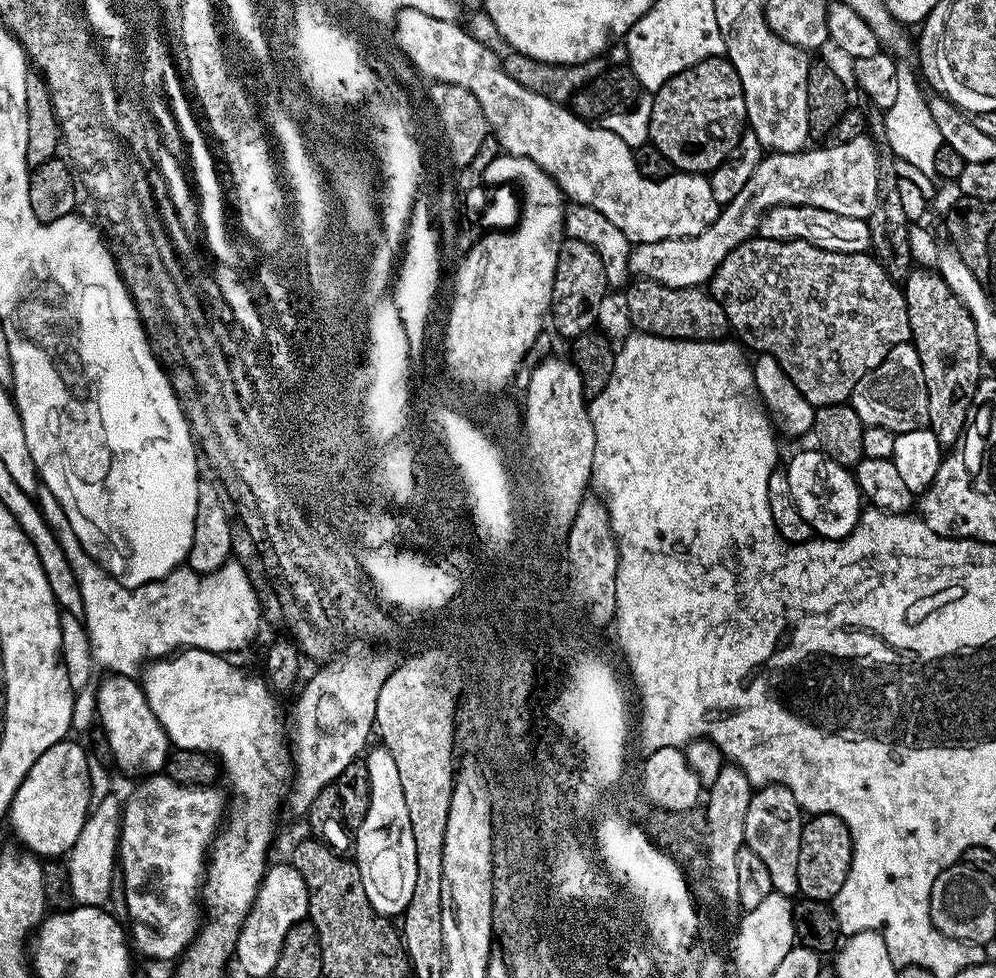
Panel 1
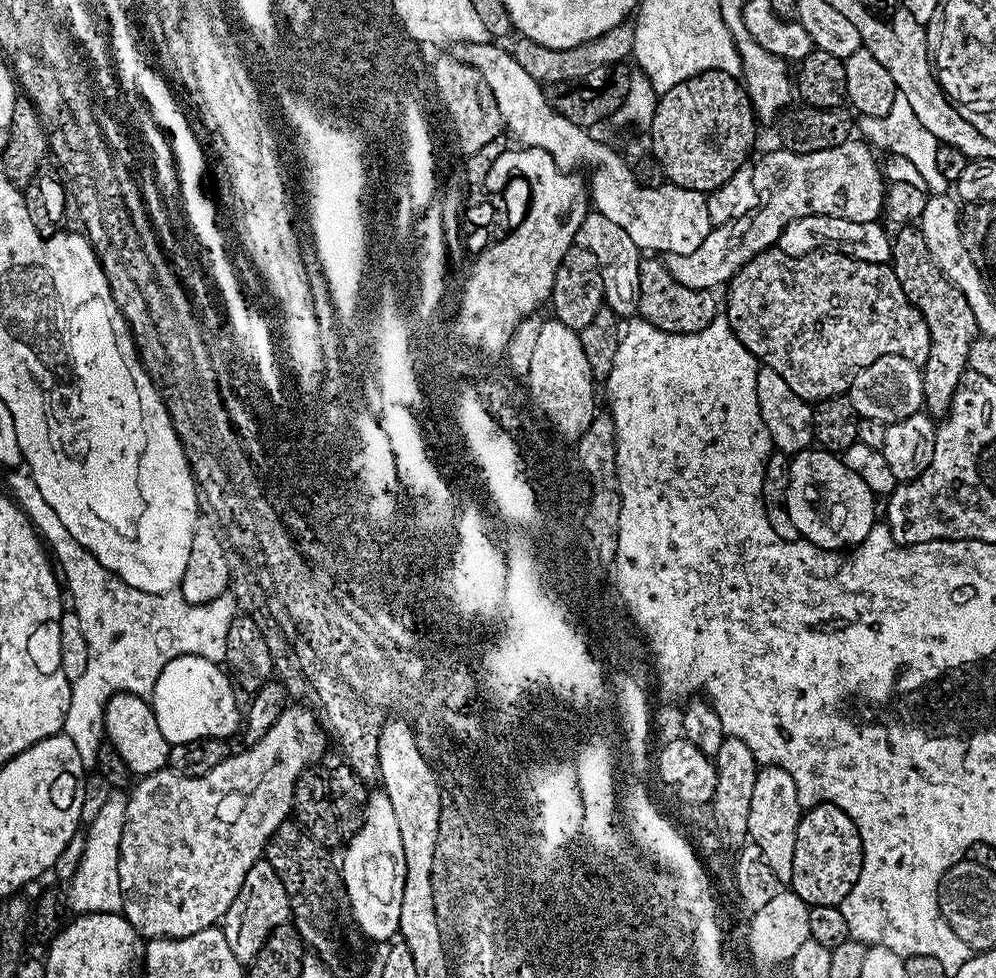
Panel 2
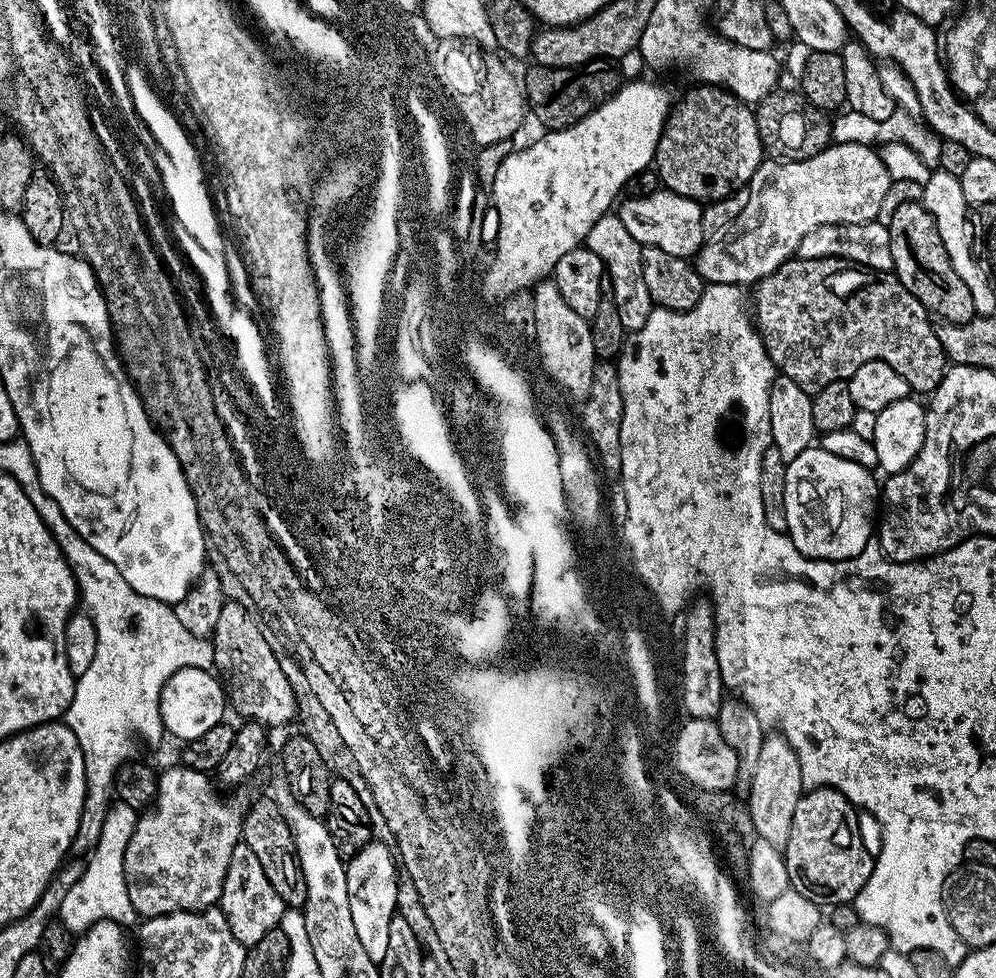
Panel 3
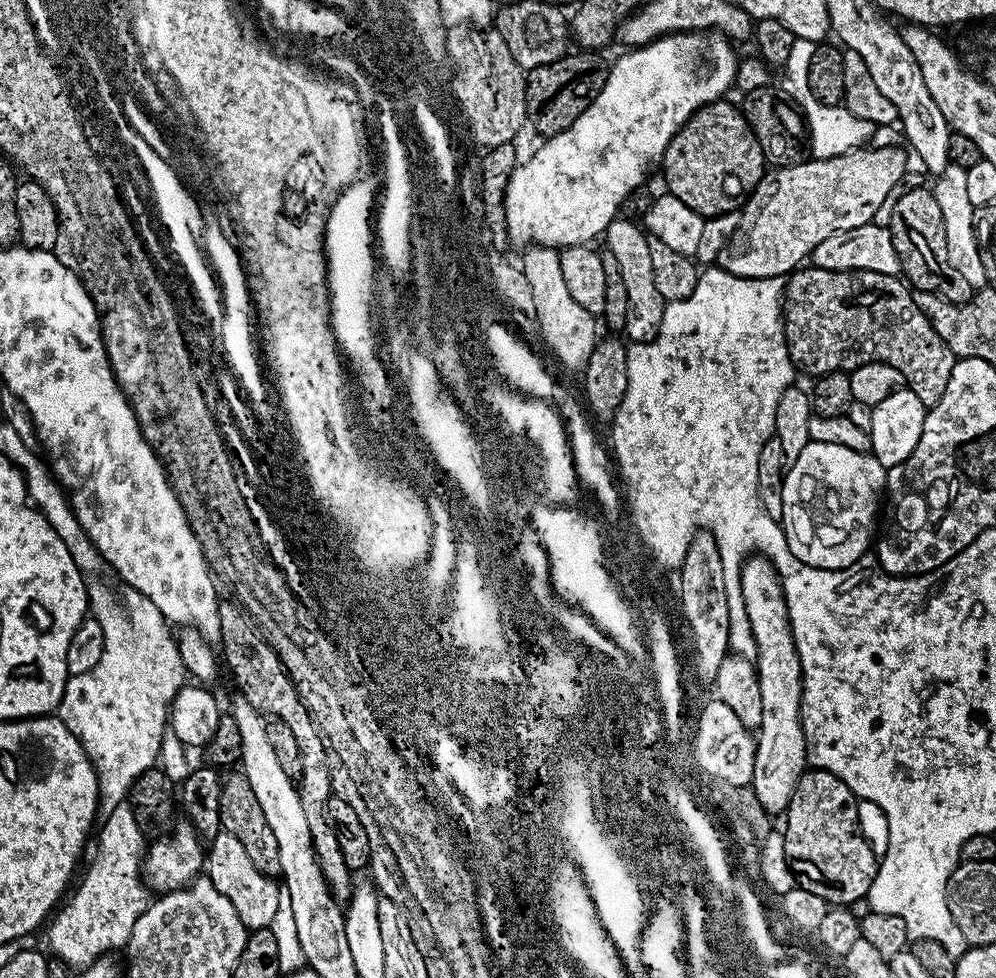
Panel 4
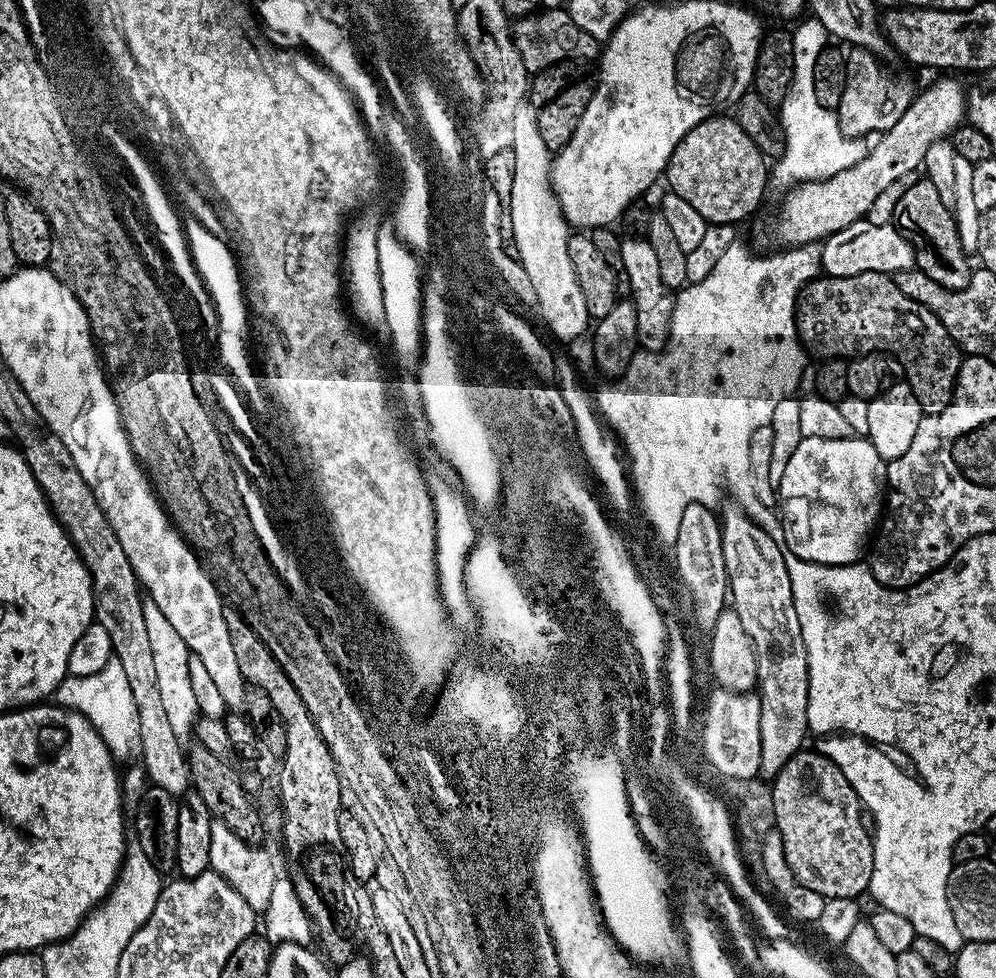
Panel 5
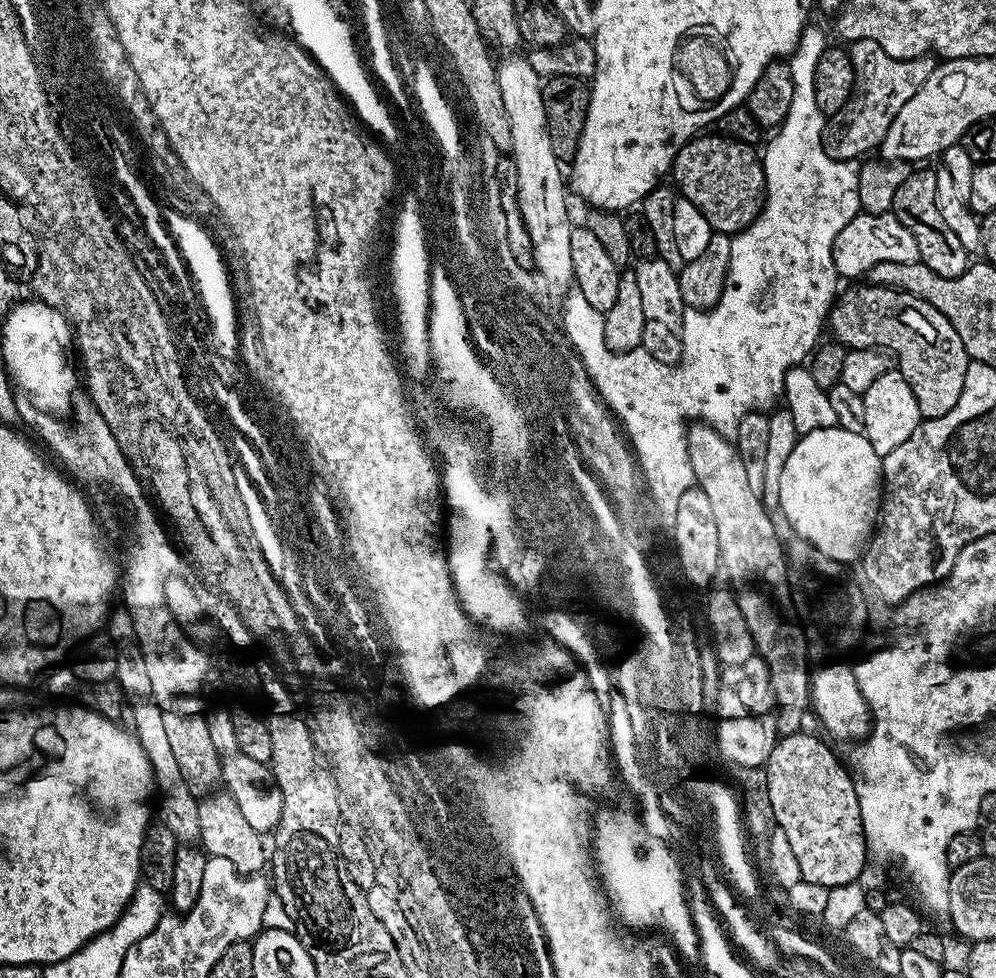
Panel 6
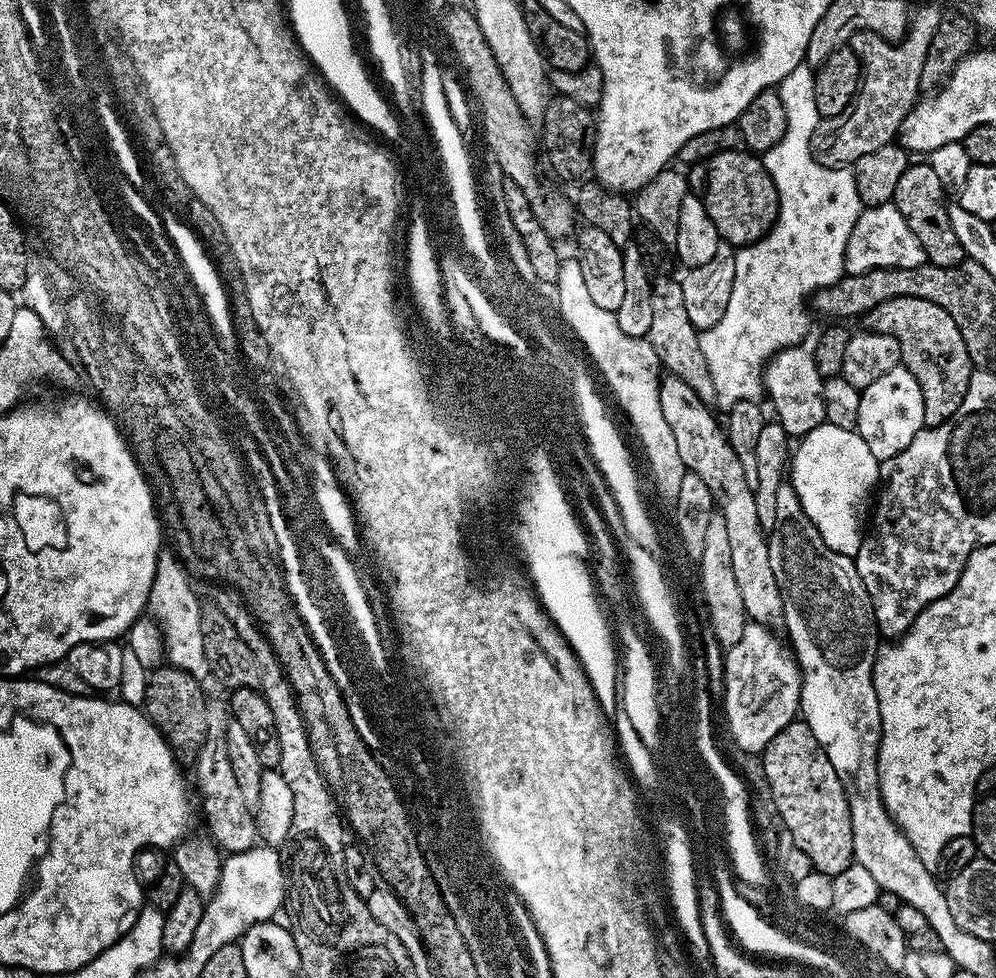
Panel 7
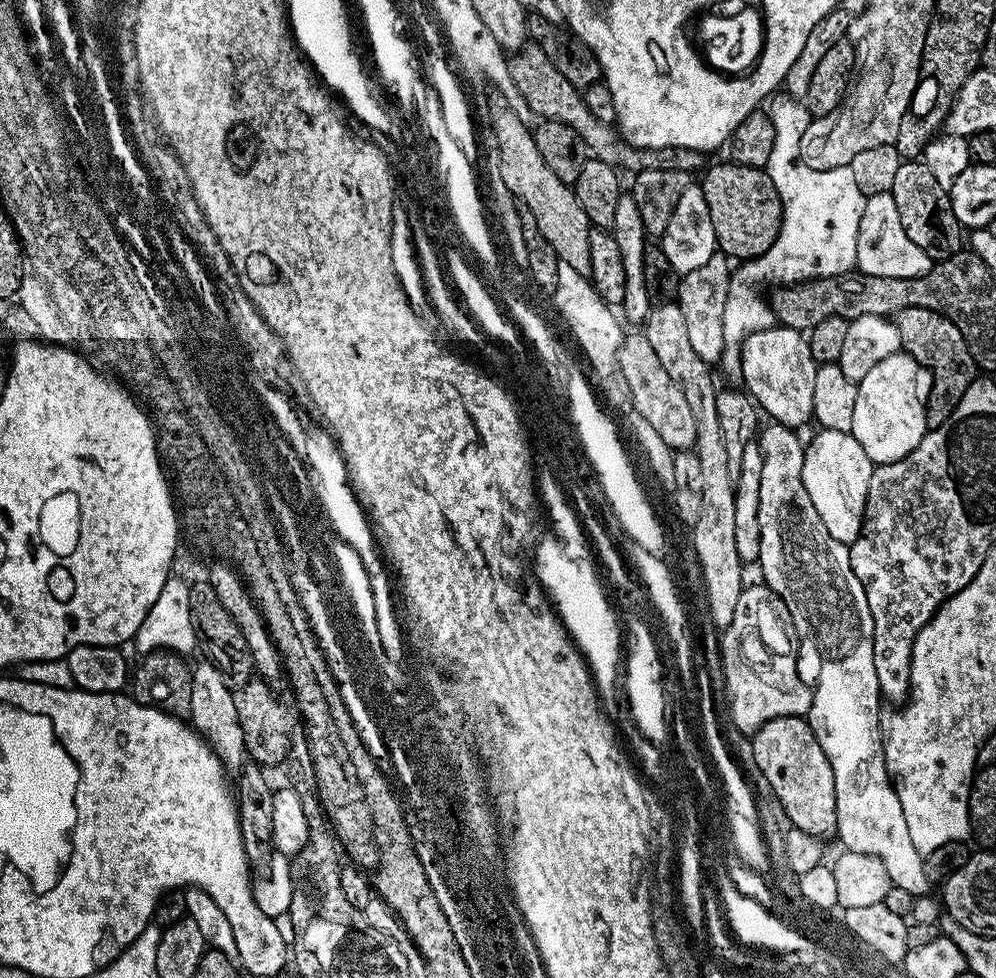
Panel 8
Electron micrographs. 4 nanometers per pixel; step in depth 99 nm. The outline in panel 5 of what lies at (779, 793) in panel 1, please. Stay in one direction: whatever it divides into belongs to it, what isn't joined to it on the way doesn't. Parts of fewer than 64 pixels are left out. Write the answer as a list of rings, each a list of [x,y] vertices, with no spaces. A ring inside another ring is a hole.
[[[732,502],[729,503],[729,505],[729,508],[726,509],[725,512],[722,512],[720,533],[722,534],[722,554],[726,558],[726,570],[728,571],[728,579],[730,581],[730,604],[738,614],[738,618],[742,618],[742,626],[746,626],[746,634],[750,634],[750,642],[754,642],[756,661],[758,662],[756,678],[758,681],[758,695],[760,698],[760,776],[764,778],[775,778],[775,776],[784,769],[786,762],[790,762],[790,758],[794,758],[794,754],[805,747],[804,736],[807,737],[809,735],[808,663],[806,662],[806,646],[802,642],[802,626],[798,622],[798,610],[796,609],[794,594],[792,593],[792,587],[790,586],[788,556],[786,555],[785,549],[781,547],[774,538],[770,538],[770,534],[766,534],[766,530],[759,528],[759,526],[744,513],[743,508],[741,508],[739,504]]]

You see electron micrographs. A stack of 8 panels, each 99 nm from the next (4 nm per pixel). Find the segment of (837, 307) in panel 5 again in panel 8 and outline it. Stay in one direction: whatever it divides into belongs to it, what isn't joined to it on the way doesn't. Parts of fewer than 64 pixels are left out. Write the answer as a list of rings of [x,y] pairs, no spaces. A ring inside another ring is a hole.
[[[907,308],[897,312],[894,322],[898,326],[900,346],[908,355],[932,375],[932,385],[926,406],[926,422],[929,429],[942,426],[950,414],[962,402],[962,394],[966,394],[966,386],[977,379],[978,365],[966,346],[966,338],[962,338],[962,330],[950,318],[938,314],[929,308]]]

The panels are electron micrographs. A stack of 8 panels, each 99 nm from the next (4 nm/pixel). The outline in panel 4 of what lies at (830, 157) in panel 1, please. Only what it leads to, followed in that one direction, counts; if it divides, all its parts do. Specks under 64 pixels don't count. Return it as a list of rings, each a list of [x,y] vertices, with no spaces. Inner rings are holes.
[[[860,146],[854,152],[834,158],[808,158],[788,168],[765,171],[752,195],[742,205],[740,229],[734,234],[731,245],[720,252],[719,267],[725,268],[730,274],[751,280],[771,276],[787,277],[793,269],[803,265],[811,257],[818,242],[830,238],[830,234],[872,223],[873,216],[889,191],[907,172],[907,166],[908,152],[901,147]]]

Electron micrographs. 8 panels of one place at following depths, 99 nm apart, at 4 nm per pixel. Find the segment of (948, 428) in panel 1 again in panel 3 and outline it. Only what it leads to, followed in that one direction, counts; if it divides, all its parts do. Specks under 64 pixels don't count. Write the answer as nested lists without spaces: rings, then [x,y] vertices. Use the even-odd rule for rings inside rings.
[[[910,201],[898,206],[894,210],[892,219],[888,224],[890,238],[890,253],[893,259],[891,271],[900,279],[902,286],[922,302],[922,306],[928,309],[933,317],[949,324],[965,324],[976,317],[974,310],[974,298],[970,294],[970,289],[962,278],[958,278],[958,273],[954,266],[950,266],[950,258],[946,254],[946,246],[942,246],[942,238],[938,235],[938,226],[934,218],[929,214],[921,201]]]

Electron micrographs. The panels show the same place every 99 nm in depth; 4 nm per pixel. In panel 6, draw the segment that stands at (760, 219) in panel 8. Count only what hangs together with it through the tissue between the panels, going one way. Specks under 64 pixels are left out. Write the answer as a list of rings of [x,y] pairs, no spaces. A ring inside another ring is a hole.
[[[708,134],[697,135],[675,149],[670,169],[671,183],[683,199],[694,202],[694,206],[702,210],[713,232],[742,232],[756,221],[764,207],[766,181],[761,157],[751,144],[719,134],[704,135]]]

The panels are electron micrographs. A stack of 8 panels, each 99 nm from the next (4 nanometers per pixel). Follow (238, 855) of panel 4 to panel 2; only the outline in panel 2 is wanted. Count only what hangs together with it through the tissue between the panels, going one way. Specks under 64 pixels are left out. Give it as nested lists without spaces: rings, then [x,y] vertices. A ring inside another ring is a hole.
[[[266,858],[257,860],[246,874],[246,882],[242,886],[240,896],[234,898],[230,910],[224,915],[222,927],[226,942],[230,942],[230,950],[241,962],[250,962],[266,942],[266,938],[275,928],[289,923],[290,897],[282,878],[270,866]]]

